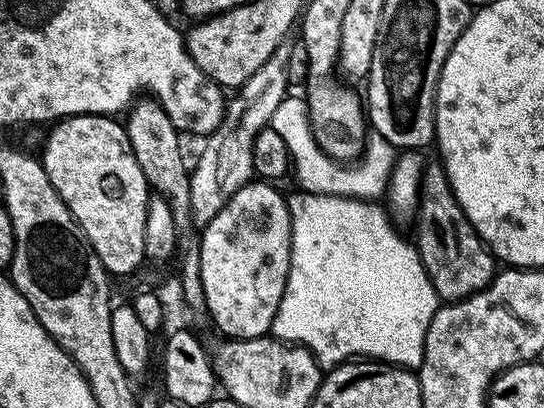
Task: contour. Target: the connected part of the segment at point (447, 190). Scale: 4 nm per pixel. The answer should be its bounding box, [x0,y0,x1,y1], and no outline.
[415,160,495,302]

